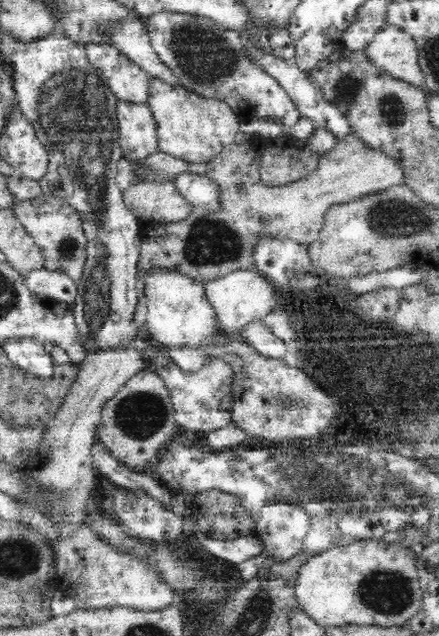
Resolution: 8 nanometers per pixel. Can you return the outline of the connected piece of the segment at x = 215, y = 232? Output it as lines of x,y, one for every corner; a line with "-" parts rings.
242,131
235,135
234,143
226,145
224,149
206,163
206,173
218,185
221,196
220,207
214,213
193,207
189,217
176,223
150,224
142,230
142,243
139,247
138,273
144,277
152,269
175,271
180,275
191,277
198,283
206,283
228,275
236,270
252,269
255,265
253,249
255,243
262,237
294,240
299,244
309,246
316,241
319,231
323,228
326,212
332,206
350,203
364,195
374,195
393,186
404,184
404,170
396,161
388,157
383,151
369,148
358,137
344,136
336,138
334,147
319,157
316,171
310,172
305,178
281,187
264,185
259,175
262,151
271,145
274,139
262,138
256,134

